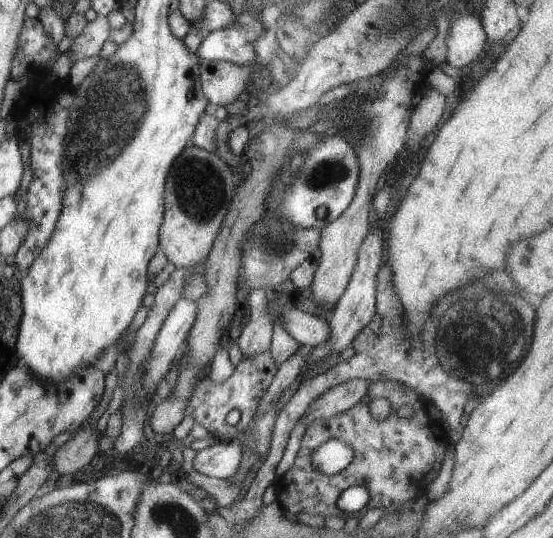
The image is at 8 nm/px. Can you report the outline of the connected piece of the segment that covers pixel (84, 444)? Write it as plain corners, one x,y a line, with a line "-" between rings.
95,425
84,430
81,430
80,427
74,431
73,438
56,448
52,456
54,469
59,476
66,474
70,479
75,472
83,470
83,466
89,464
91,458
95,456
95,452
98,451

